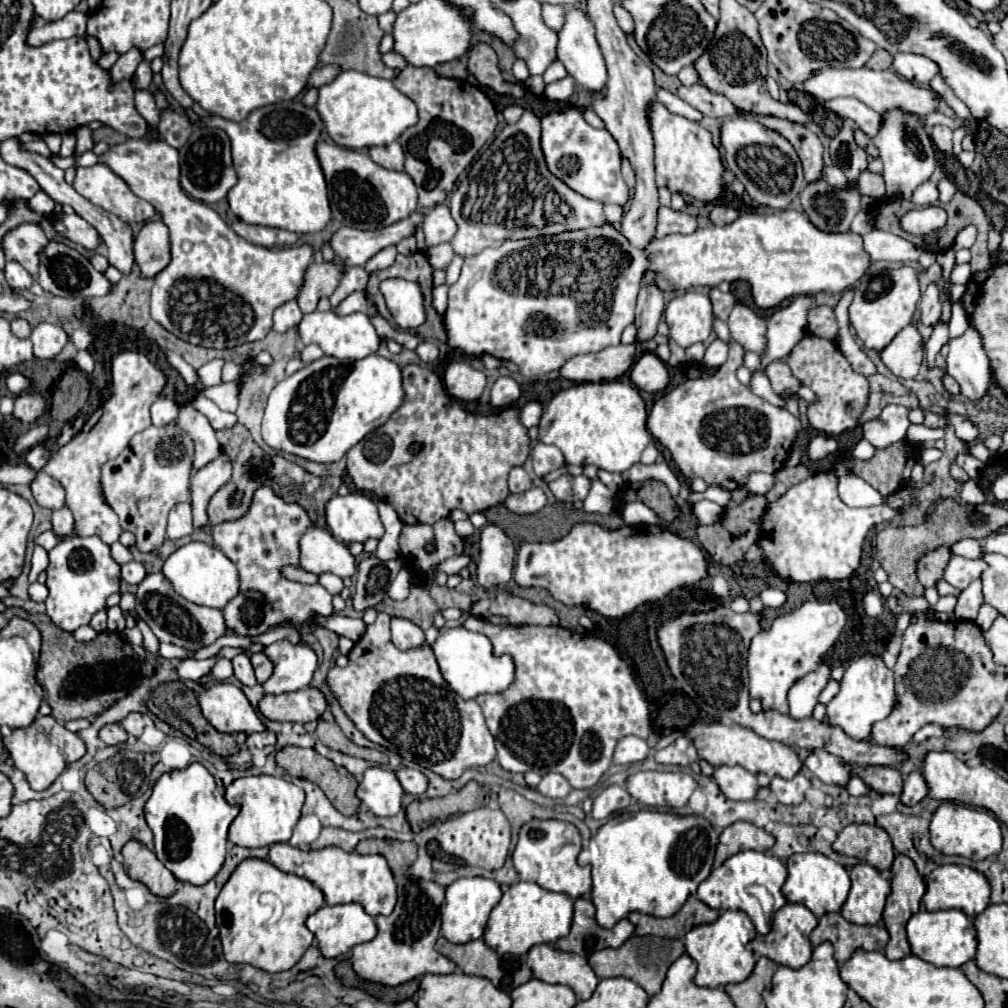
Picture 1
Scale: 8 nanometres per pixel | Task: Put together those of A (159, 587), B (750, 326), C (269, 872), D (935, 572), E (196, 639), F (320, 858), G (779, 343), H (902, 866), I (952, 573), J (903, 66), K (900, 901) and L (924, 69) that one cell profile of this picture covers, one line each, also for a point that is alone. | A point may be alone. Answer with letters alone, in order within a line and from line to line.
A E
B
C
D
F
G
H K
I
J L

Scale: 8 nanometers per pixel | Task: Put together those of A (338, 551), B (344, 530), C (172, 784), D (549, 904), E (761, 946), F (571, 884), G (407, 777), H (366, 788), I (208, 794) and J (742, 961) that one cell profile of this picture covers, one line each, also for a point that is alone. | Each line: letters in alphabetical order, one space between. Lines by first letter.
A
B
C I
D
E
F
G
H
J

